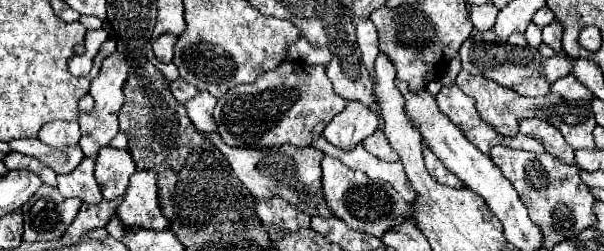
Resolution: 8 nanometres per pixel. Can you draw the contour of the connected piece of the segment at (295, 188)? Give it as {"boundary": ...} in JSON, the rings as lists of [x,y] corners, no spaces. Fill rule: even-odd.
{"boundary":[[[209,133],[207,139],[225,155],[231,169],[239,177],[239,181],[253,193],[253,197],[261,201],[269,201],[273,197],[285,199],[289,205],[301,207],[305,215],[321,215],[333,217],[329,211],[325,197],[321,195],[321,159],[325,157],[315,147],[295,147],[295,145],[279,145],[271,149],[243,149],[243,147],[229,147],[217,133]]]}

